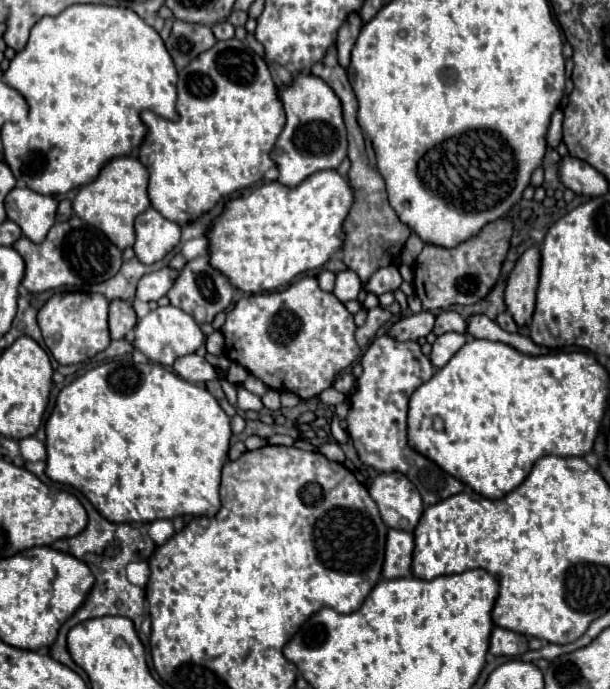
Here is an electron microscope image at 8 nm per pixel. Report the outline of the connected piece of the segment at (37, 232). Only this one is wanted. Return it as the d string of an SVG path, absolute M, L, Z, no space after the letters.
M15 187L5 197L5 211L7 217L21 227L27 239L41 243L49 227L55 223L57 199L51 195L35 193L29 187Z

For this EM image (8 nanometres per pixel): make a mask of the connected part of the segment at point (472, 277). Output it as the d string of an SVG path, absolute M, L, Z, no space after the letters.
M509 217L497 219L481 229L473 239L459 243L453 249L425 245L413 267L413 289L421 299L425 311L447 309L451 305L475 305L495 285L501 273L501 265L509 251L509 239L513 235L513 221Z

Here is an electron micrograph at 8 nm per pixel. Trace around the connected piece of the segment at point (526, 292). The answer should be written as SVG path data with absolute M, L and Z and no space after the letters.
M539 247L527 249L511 271L505 287L505 305L519 327L533 317L535 291L539 279Z

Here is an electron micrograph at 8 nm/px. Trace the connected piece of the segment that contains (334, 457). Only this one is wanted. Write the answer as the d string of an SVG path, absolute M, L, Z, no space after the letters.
M329 441L323 444L320 447L319 451L321 452L321 454L325 455L325 457L327 457L327 459L329 459L330 461L344 463L346 459L340 444L335 441Z

